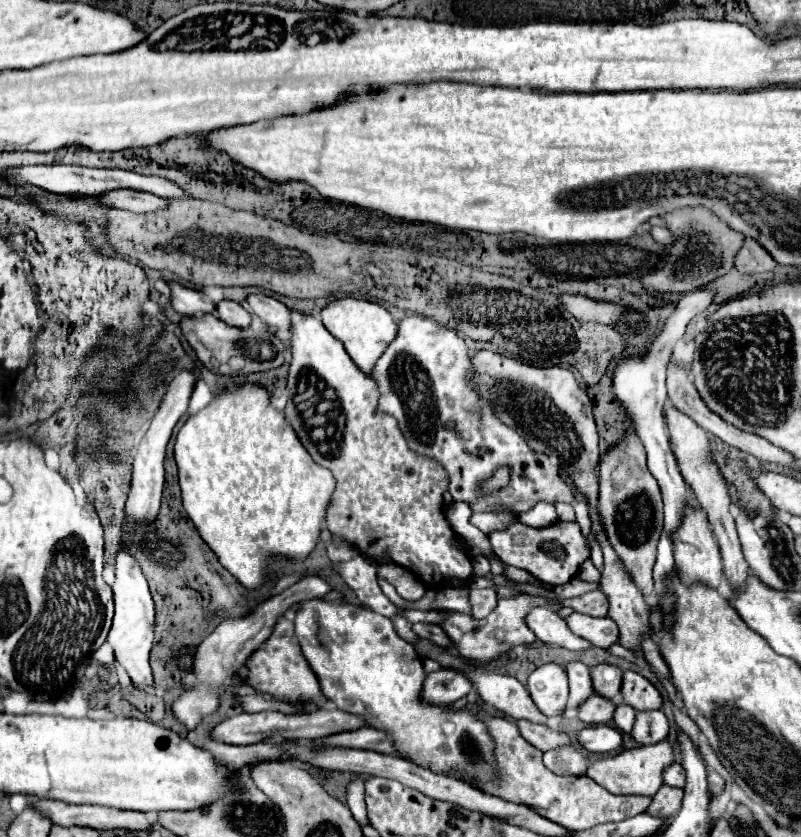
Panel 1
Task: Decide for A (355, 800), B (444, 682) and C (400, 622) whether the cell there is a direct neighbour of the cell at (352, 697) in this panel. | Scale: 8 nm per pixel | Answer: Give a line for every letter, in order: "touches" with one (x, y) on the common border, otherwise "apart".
A: apart
B: touches (422, 698)
C: touches (398, 633)

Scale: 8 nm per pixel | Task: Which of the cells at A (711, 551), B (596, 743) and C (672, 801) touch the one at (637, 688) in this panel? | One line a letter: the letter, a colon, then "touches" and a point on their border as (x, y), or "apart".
A: apart
B: apart
C: apart

